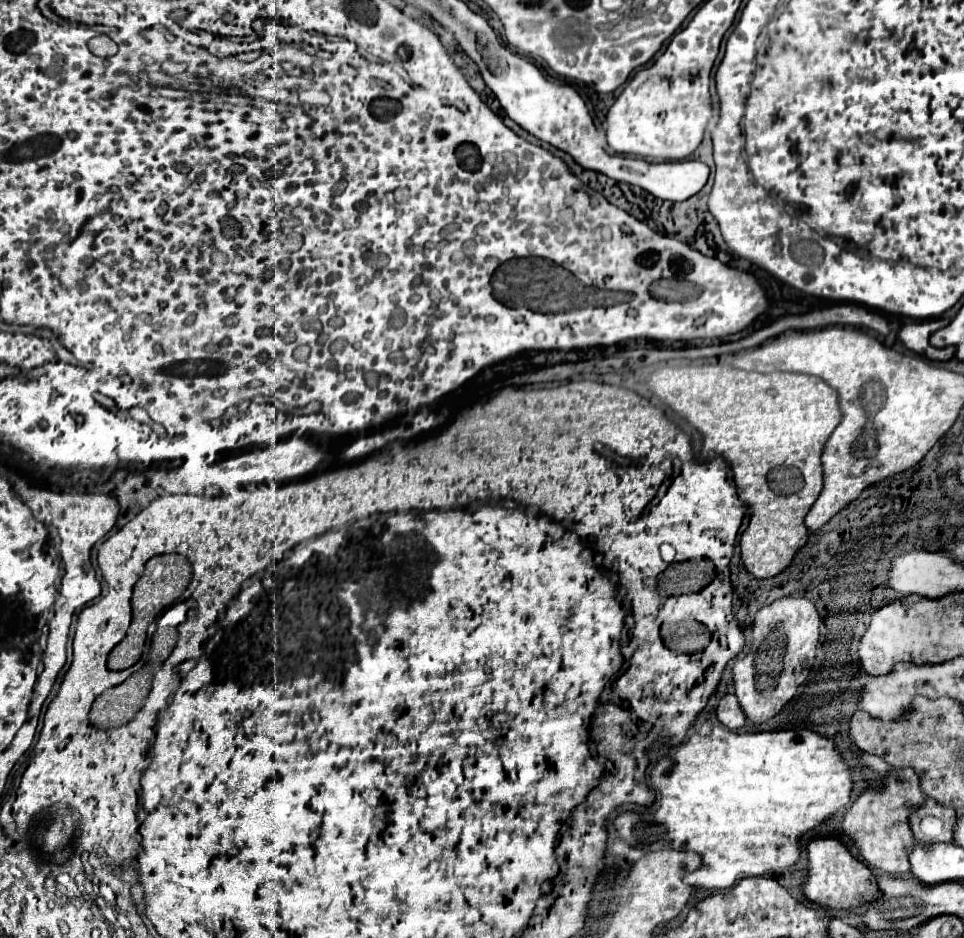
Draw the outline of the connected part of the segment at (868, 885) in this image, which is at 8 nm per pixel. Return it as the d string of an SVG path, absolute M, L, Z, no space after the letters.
M837 838L811 840L809 866L811 866L811 870L803 884L803 890L805 890L805 896L819 906L849 910L849 908L855 908L855 906L861 906L867 902L875 902L881 894L873 872L863 862L859 862Z

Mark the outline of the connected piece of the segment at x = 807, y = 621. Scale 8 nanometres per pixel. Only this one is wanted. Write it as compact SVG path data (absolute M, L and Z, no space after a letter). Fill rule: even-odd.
M779 598L757 612L753 624L753 648L733 666L735 694L747 720L753 724L767 722L779 714L781 708L797 694L797 688L807 682L819 642L819 626L819 612L807 598Z

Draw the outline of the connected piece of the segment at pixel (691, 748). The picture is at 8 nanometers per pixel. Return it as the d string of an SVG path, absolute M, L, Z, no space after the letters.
M715 726L711 736L693 734L673 756L665 756L653 768L651 786L661 794L657 812L625 812L617 816L615 828L619 838L631 846L641 846L645 852L671 848L699 852L703 856L703 866L687 874L685 884L723 890L741 878L763 876L765 872L779 872L797 864L799 840L849 804L853 780L837 746L813 730L739 734L725 726Z

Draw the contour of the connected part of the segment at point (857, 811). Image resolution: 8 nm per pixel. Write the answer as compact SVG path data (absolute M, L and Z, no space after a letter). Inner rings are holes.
M901 768L899 772L893 770L887 774L885 778L885 790L865 790L857 802L851 806L851 810L845 814L843 818L843 830L849 834L849 838L855 842L855 846L859 848L859 852L865 856L865 860L883 870L885 874L893 874L893 876L901 876L901 874L907 874L909 872L909 842L913 842L913 832L911 832L911 826L909 826L909 808L907 804L911 802L911 806L921 806L921 802L925 802L925 792L921 790L919 786L919 778L915 774L913 768ZM901 784L911 784L907 788L903 788Z

